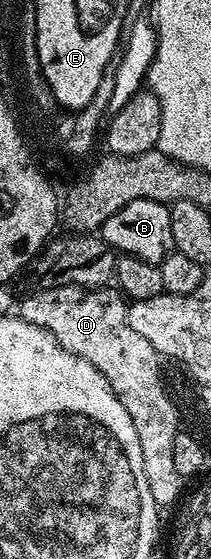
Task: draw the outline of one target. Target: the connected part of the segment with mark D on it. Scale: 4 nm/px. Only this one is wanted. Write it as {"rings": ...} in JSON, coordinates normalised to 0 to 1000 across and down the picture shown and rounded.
{"rings":[[[256,510],[242,517],[171,515],[171,524],[147,524],[128,533],[95,537],[81,546],[85,565],[114,574],[161,581],[199,581],[346,635],[403,642],[403,649],[441,649],[479,671],[536,692],[536,707],[611,735],[611,750],[630,750],[630,764],[649,764],[649,785],[668,785],[668,821],[687,828],[687,857],[706,857],[706,880],[725,884],[735,902],[758,907],[844,898],[877,882],[877,857],[839,850],[820,828],[820,785],[848,776],[848,735],[834,719],[773,698],[773,674],[754,669],[754,646],[763,635],[654,592],[611,585],[602,569],[607,540],[578,522],[526,513],[479,517],[408,517],[379,510]]]}

